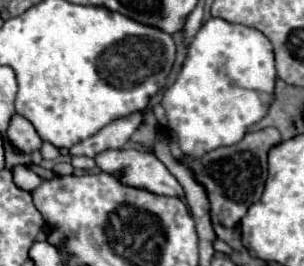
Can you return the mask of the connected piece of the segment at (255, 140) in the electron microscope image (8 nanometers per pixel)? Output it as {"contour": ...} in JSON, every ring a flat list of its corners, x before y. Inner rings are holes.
{"contour":[[263,128,257,132,247,132,239,144,215,148,205,152,199,158,183,158,193,178,205,188,211,204,211,220,219,222,227,228,235,228,239,220,245,216,251,202,257,202,265,188,267,178,267,150,281,142,281,136,275,128]]}

